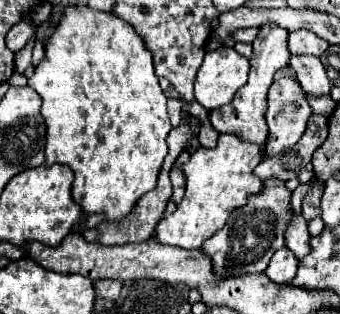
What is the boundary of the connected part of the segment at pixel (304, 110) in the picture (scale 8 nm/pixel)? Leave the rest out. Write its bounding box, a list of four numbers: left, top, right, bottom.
[265,75,313,155]

